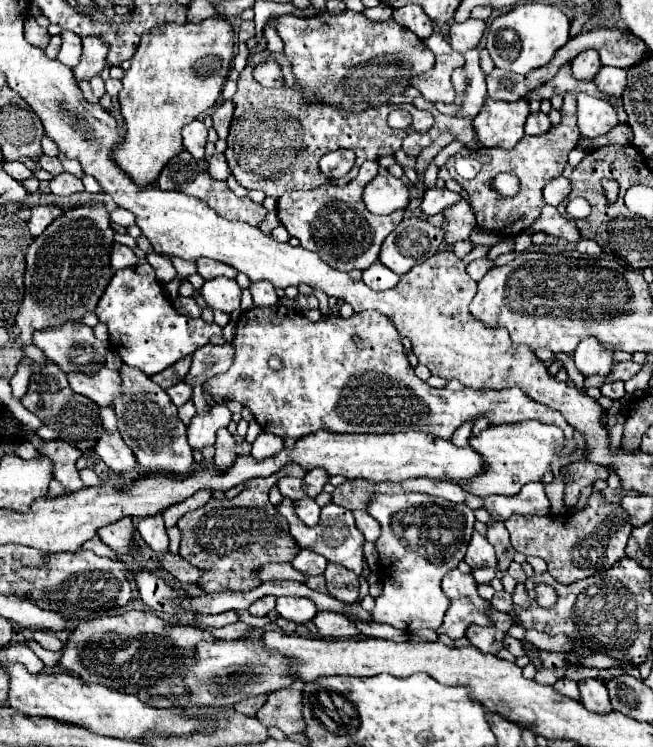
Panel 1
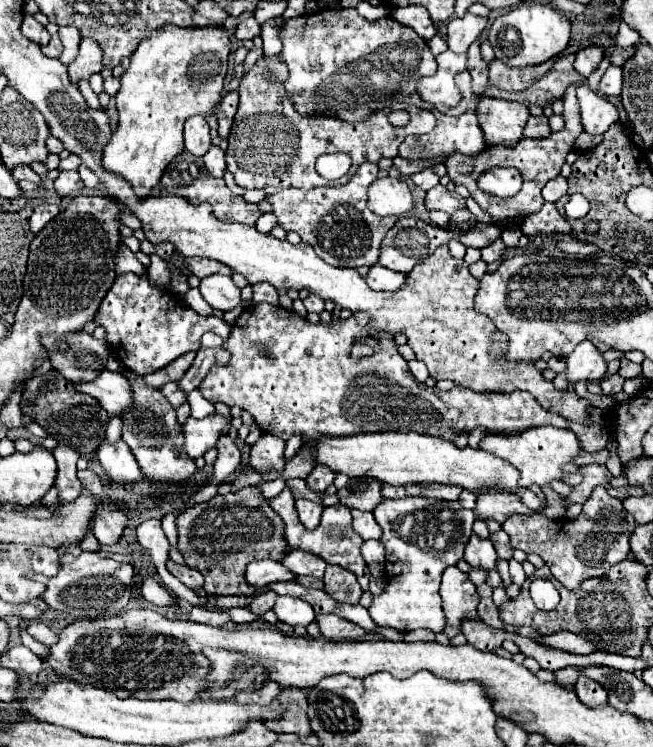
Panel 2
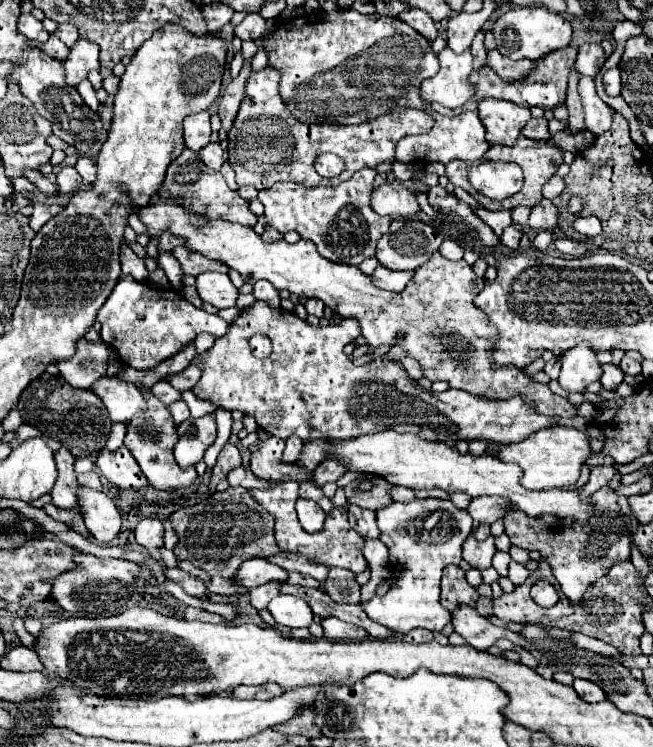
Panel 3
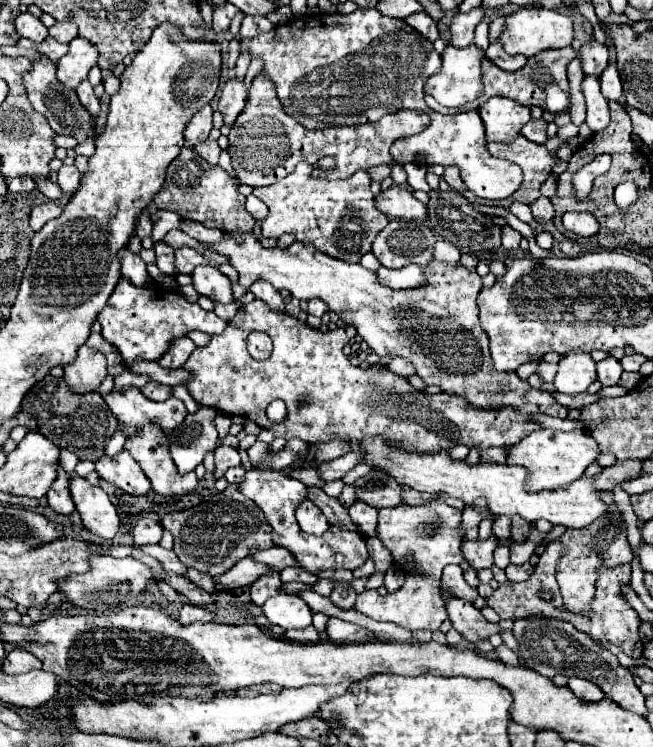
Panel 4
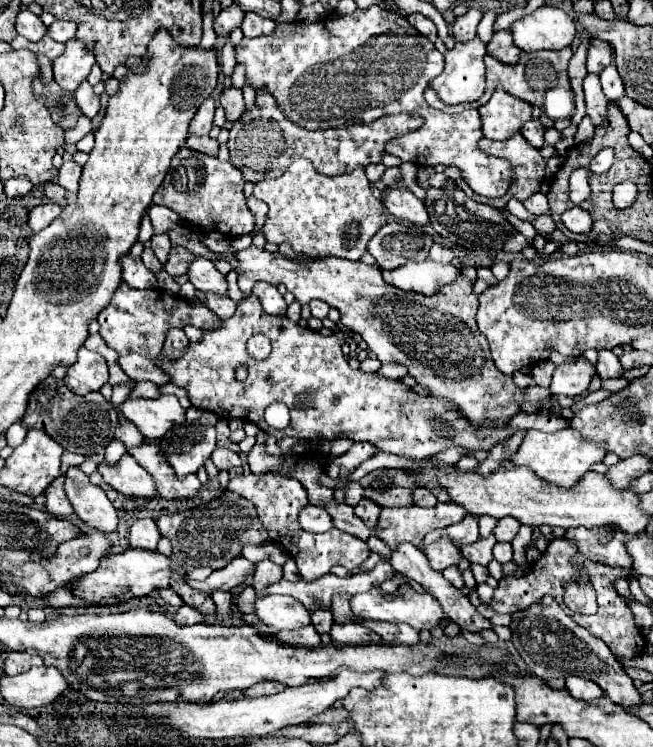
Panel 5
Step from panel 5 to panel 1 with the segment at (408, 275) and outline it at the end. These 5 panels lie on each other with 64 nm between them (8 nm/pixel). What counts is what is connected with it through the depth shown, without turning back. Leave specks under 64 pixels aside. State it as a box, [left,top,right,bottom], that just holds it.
[362,262,400,290]

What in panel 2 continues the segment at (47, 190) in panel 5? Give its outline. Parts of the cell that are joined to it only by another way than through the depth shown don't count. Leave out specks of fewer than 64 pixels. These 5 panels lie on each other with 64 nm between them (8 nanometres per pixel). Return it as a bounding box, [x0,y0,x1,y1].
[14,166,44,186]

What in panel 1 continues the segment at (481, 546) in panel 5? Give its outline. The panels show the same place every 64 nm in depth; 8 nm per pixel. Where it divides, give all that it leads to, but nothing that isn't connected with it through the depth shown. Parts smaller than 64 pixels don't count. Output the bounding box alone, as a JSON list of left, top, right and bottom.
[464,532,502,579]

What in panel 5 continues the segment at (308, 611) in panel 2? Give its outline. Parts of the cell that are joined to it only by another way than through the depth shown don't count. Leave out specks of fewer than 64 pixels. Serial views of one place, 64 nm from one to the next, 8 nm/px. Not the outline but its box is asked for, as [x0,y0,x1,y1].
[254,596,310,630]

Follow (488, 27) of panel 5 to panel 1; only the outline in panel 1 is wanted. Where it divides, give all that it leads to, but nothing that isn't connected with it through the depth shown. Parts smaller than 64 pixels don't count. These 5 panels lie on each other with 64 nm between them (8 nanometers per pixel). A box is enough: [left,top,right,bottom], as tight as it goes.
[458,48,486,118]

